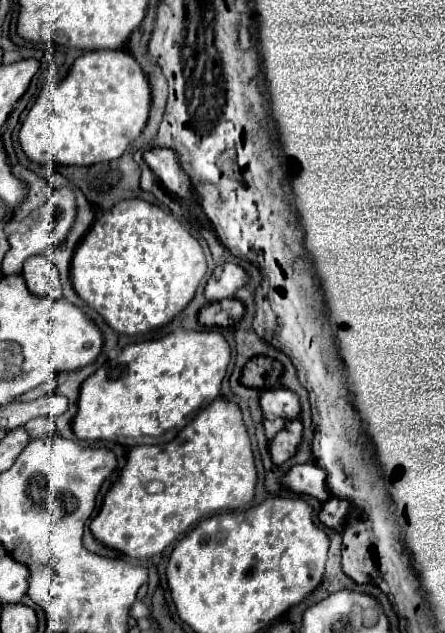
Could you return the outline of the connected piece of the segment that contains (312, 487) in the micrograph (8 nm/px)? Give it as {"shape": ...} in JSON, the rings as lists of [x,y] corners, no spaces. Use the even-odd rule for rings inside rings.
{"shape":[[[297,464],[285,476],[283,484],[297,494],[309,494],[319,502],[327,502],[331,498],[325,482],[325,472],[313,464]]]}

